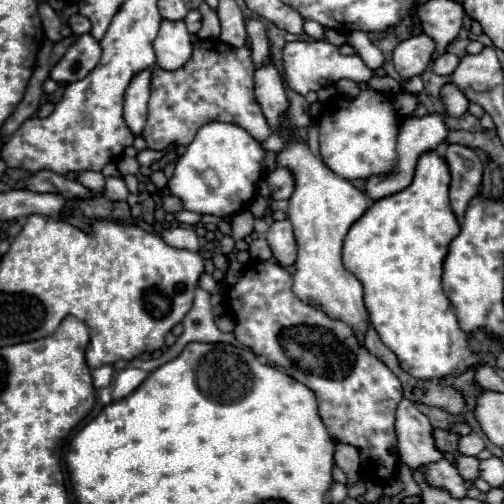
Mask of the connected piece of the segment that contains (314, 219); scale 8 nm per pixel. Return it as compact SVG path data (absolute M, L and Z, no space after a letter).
M290 139L276 155L276 163L292 169L296 177L296 189L288 201L288 219L294 225L298 243L292 287L294 295L302 303L320 307L326 315L332 315L332 319L344 319L344 323L348 323L352 331L356 331L356 335L366 335L370 323L368 309L364 307L364 287L350 271L344 269L340 253L348 229L370 207L368 197L358 191L348 179L342 179L334 171L330 171L318 157L314 157L304 141Z

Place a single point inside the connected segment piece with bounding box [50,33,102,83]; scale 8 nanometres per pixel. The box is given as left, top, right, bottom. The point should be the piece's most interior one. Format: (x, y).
(82, 57)

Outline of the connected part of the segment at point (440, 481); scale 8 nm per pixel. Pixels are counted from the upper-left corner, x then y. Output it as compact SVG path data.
M442 459L438 463L432 463L432 465L426 465L424 467L424 473L426 473L426 479L430 485L434 487L446 487L454 497L466 497L466 485L464 485L464 479L462 475L458 473L456 465L450 463L448 459Z

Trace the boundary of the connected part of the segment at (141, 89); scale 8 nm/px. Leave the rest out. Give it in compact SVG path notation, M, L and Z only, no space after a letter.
M150 69L136 73L126 89L126 95L124 95L124 119L134 135L140 135L142 127L146 123L146 105L148 105L148 97L150 97L150 81L152 81Z

